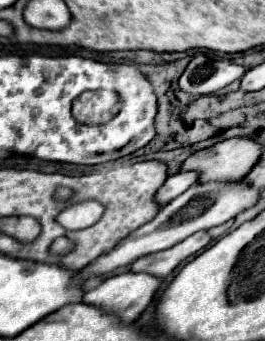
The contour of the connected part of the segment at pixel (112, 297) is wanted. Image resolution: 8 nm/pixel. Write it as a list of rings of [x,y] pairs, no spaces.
[[[127,271],[105,279],[97,289],[87,291],[83,295],[83,301],[109,307],[109,311],[117,311],[117,315],[121,315],[121,321],[127,323],[135,321],[149,307],[159,287],[159,277]]]

